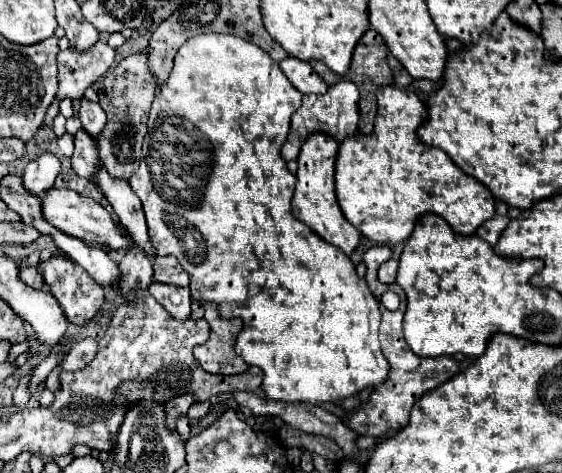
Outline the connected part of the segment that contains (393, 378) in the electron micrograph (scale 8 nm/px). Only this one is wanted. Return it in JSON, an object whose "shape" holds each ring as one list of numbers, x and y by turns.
{"shape":[[372,246,366,254,364,254,364,264,368,268,366,272,366,282,372,290,372,294,376,294,376,298,380,298,386,290,394,290,398,296,400,296,400,308,396,312,390,312,386,310,384,306,380,306,380,312,382,312,382,326,380,326,380,342,382,342,382,352,386,356,386,360,390,362,390,374,388,374,388,380,378,386,372,396,370,396,370,402,360,406,358,412,350,412,346,414,346,426,350,426,352,430,358,430,358,434,362,436,372,436,372,438,380,438,380,436,386,436,386,434,396,434,398,430,402,430,406,424,408,424,408,418,410,418,410,410,414,406,414,402,434,390,436,386,440,386,442,382,450,380,456,372,458,372,458,364,454,362,454,358,450,356,444,356,444,358,418,358,414,356,412,350,408,350,404,338,402,338,402,316,404,316,404,310,406,310,406,296,404,296,404,290,398,286,398,284,390,284,390,286,384,286,376,280,376,272,378,272,378,266,386,260,392,258,392,250,388,246]]}

